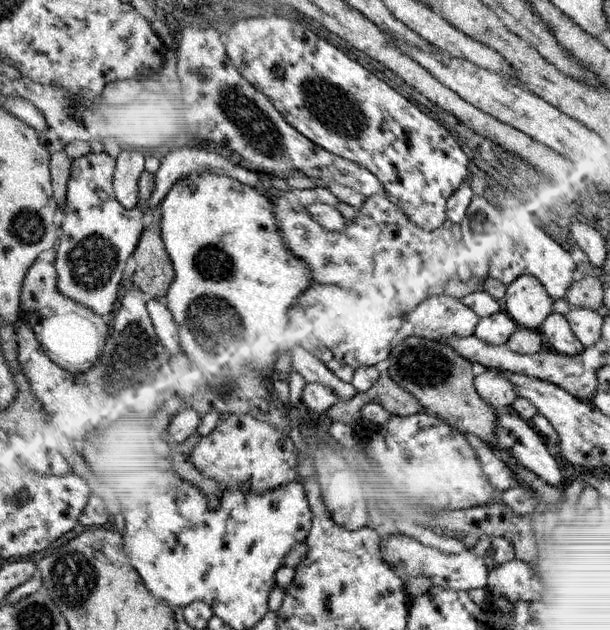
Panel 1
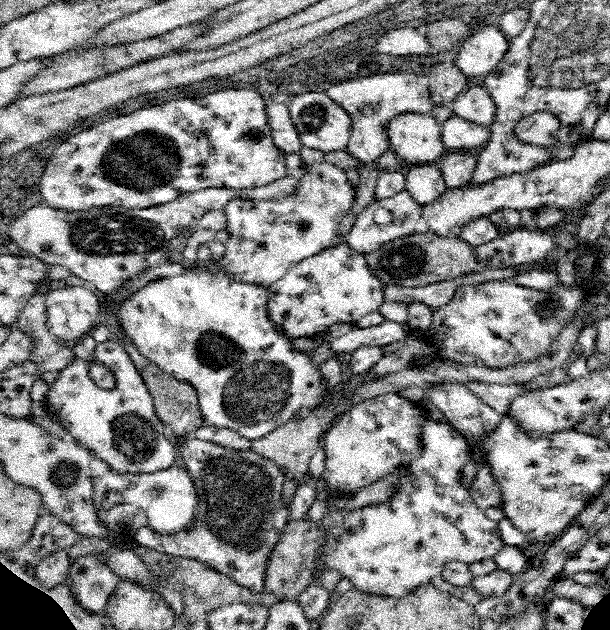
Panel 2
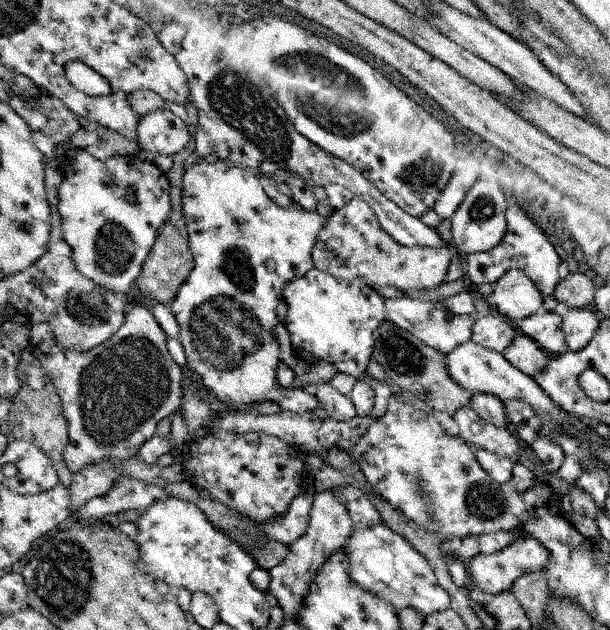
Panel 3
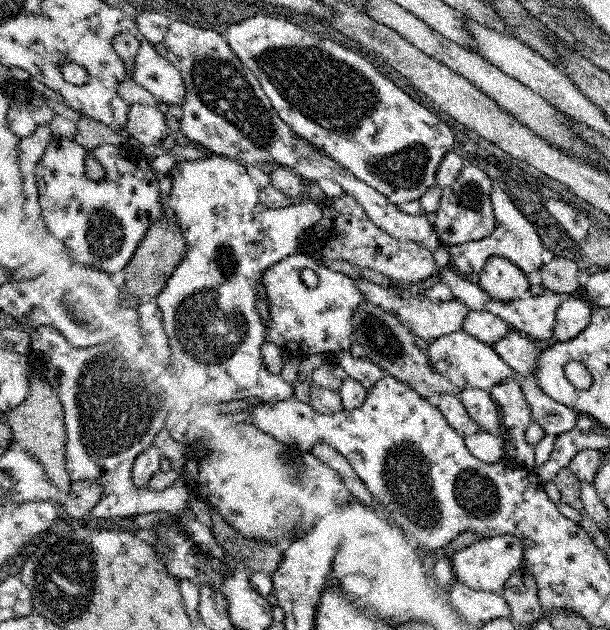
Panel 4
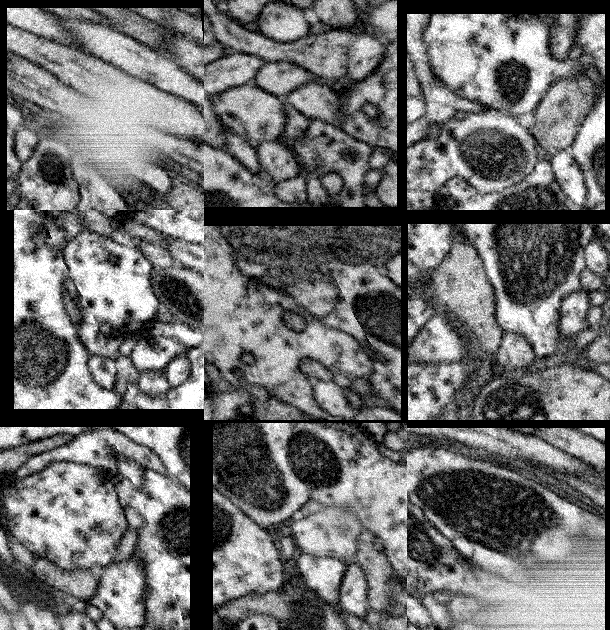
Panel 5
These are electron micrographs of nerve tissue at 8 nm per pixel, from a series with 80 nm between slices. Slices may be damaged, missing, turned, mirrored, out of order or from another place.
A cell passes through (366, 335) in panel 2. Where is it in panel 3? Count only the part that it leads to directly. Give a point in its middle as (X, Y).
(334, 404)

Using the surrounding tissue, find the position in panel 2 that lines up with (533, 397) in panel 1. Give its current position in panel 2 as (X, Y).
(501, 203)

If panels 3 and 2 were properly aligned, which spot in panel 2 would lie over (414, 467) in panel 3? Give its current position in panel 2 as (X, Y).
(483, 330)

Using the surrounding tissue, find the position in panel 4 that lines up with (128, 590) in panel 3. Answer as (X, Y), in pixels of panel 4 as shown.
(129, 594)

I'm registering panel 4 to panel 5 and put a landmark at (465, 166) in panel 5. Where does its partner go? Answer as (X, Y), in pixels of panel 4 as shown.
(64, 315)

